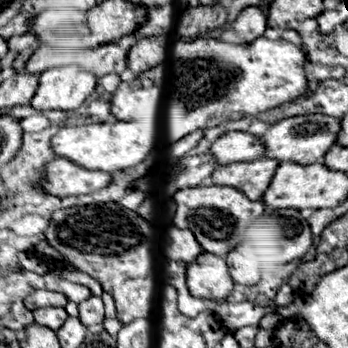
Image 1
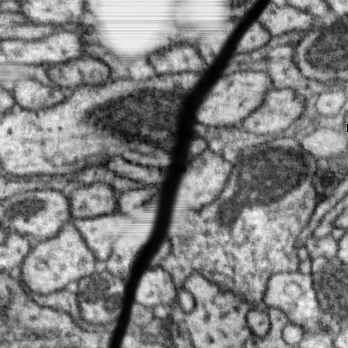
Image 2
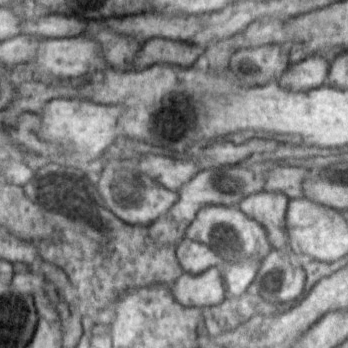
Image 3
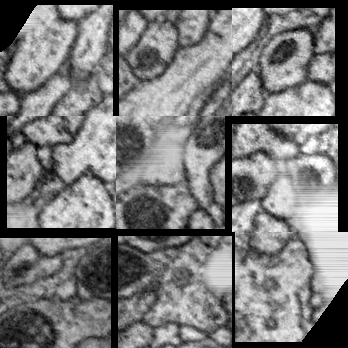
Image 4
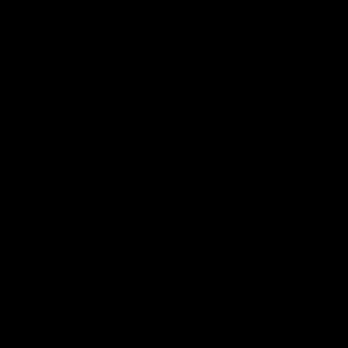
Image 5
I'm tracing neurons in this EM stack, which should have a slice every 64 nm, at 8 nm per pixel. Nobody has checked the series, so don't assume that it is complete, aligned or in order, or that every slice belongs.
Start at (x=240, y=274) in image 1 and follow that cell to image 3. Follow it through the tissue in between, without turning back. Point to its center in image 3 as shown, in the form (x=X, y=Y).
(x=235, y=278)

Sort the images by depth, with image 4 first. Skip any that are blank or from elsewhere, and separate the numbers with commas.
4, 3, 2, 1

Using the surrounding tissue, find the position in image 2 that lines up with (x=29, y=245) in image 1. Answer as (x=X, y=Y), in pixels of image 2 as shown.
(x=336, y=159)

